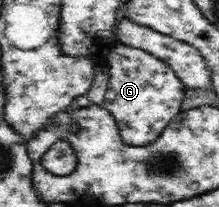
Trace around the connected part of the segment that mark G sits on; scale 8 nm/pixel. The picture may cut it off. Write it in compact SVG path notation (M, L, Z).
M118 43L108 53L108 65L110 78L102 107L105 107L114 116L125 144L141 146L152 143L173 120L173 117L181 111L182 101L188 88L182 84L182 80L176 76L176 72L166 64L166 61L159 60L158 57L140 48Z

